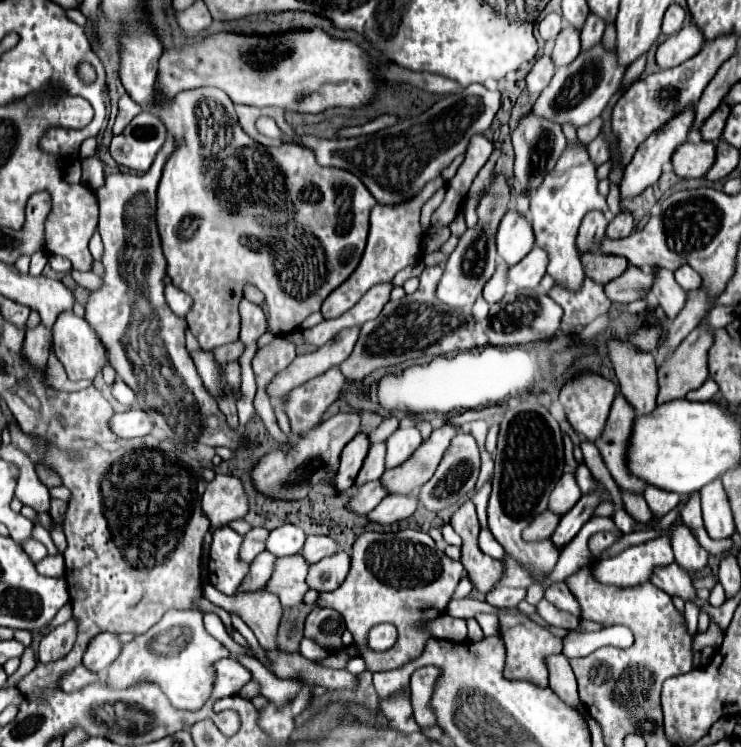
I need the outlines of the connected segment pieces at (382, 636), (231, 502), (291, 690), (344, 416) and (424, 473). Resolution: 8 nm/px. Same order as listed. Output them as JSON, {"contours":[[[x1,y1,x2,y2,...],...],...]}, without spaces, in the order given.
{"contours":[[[382,623,382,625,376,625,370,629,368,637,366,637,366,649,370,651,376,651,376,653,382,653,382,651,388,651,394,647,396,643,396,637,398,637,398,631,394,625,390,623]],[[216,475,206,487,202,509,210,517,210,525,226,525,228,521,242,519,250,509,242,481,234,475]],[[240,655,238,661,240,661,240,665,244,665,252,673,252,679,260,685,260,693,274,703,290,701,290,695,294,695,298,691,296,681,274,677,258,659,248,657,248,655]],[[338,413,318,425,310,437,302,437,292,449,288,451,272,451,268,453,254,469,252,469,252,479,254,485,260,493,266,493,270,497,294,501,306,497,310,491,316,489,316,485,330,475,332,471,338,469,340,465,340,453,346,447,346,443,360,431,360,413]],[[442,425,432,431,432,435,422,441,422,445,406,459,402,465,388,469,382,475,382,483,390,493,414,493,422,487,440,465,446,449,452,439,458,435,458,429,452,425]]]}

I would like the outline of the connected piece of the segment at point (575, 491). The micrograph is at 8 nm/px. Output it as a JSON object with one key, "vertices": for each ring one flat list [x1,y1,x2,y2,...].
{"vertices":[[566,471,560,477,554,493,550,493,550,505,548,505,548,509,554,511,554,513,558,513,558,515,564,515,564,513,568,513,576,505,576,501,580,497,582,497,582,491,580,491,580,487,576,483,574,473]]}

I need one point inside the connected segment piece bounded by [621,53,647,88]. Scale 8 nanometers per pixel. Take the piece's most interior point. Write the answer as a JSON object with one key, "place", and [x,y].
{"place":[635,70]}

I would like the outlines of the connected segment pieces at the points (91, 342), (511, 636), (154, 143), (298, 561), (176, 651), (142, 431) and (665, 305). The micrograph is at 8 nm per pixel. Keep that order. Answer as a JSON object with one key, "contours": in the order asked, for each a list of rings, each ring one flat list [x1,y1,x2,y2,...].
{"contours":[[[74,311,60,313,54,323,54,353,60,359,60,363,64,365,70,381,94,379,108,363,108,353,106,353,104,343,98,337,98,333,88,325,86,319,74,315]],[[498,609,498,619,500,619,500,635,506,645,506,669,504,675,506,679,528,679,538,687,548,687,548,667,546,659,550,655,562,653,562,639,552,635,548,629,540,627,534,623,528,615,524,613,510,613,506,609]],[[142,111,120,135,114,135,110,155,118,165,146,171,150,169,158,149,164,145,164,139,166,129,162,121,152,111]],[[298,553,290,557,280,557,276,561,276,569,266,583,266,589,280,597,282,607,298,605,308,591,306,575,310,571,310,563]],[[168,611,158,625,142,635,136,635,134,641,122,647,118,661,114,661,114,665,108,669,106,685,112,689,128,689,132,685,150,681,162,687,164,695,176,709,196,711,210,697,214,679,212,665,228,655,230,651,220,641,206,635,200,611]],[[130,409,124,413,116,413,110,421,110,427,118,437,130,439,130,437,146,437,152,433,154,423,150,421,148,413,144,409]],[[662,269,662,277,658,277,658,285,654,285,652,289,652,299,664,309,668,319,674,319,684,309,688,301,688,293,682,291,682,287,676,283,672,271]]]}

